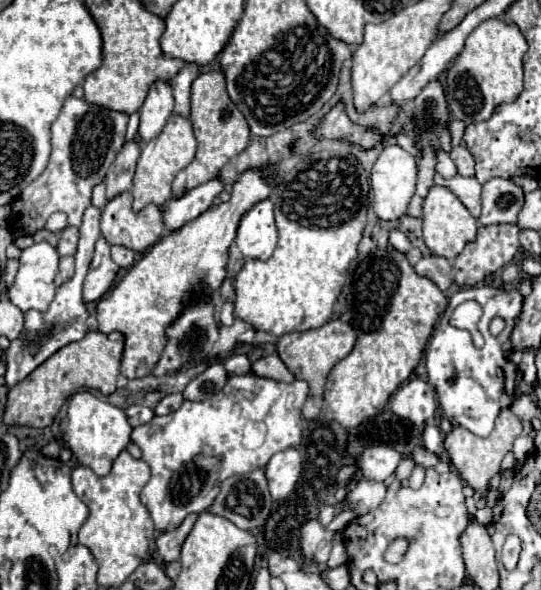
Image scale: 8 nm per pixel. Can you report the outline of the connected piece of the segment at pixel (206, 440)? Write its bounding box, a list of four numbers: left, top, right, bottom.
[131,373,309,533]

